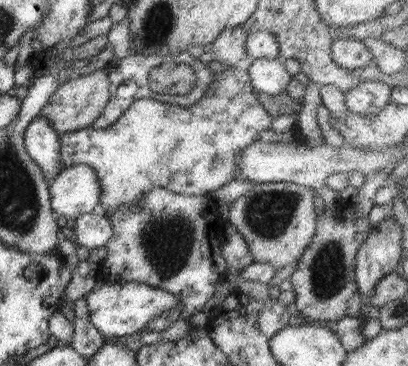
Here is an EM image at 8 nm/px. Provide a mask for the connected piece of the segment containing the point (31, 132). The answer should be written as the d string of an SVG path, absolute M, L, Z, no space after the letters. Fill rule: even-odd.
M42 115L35 116L24 131L24 144L42 174L60 174L65 168L60 162L59 134Z

